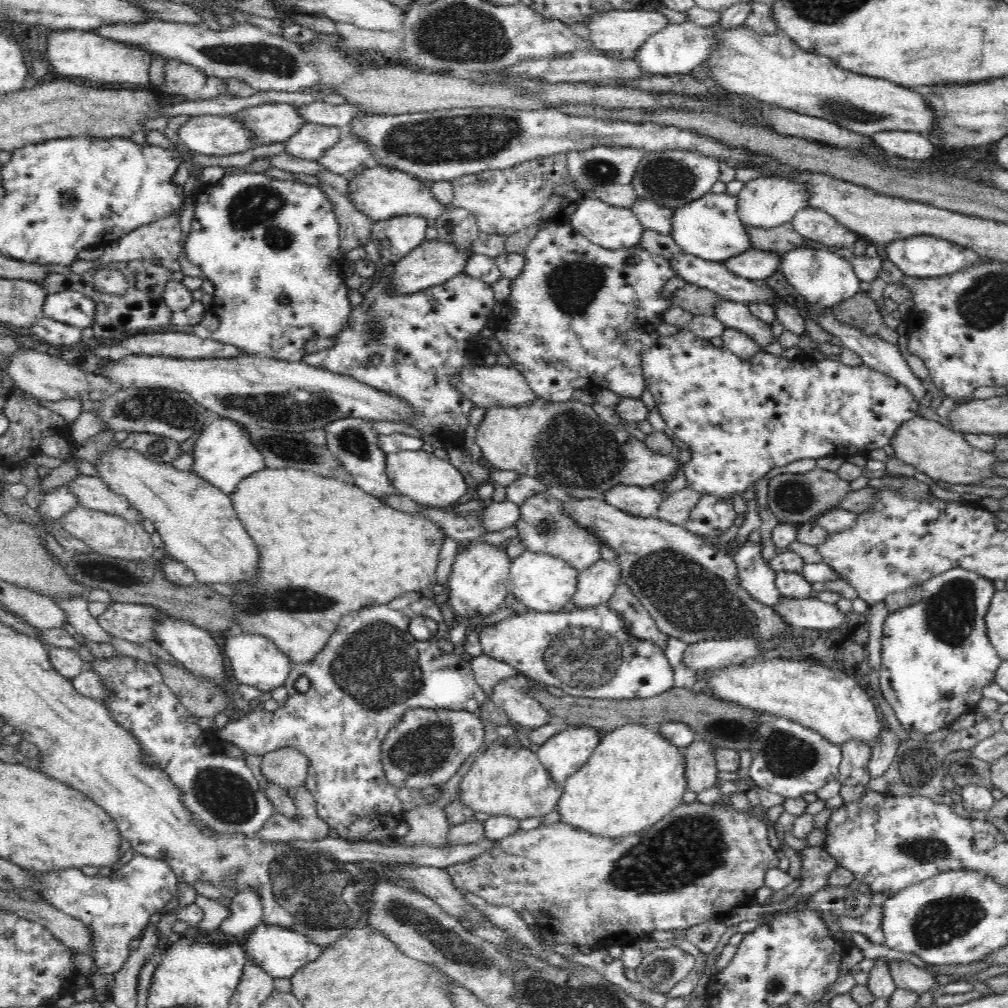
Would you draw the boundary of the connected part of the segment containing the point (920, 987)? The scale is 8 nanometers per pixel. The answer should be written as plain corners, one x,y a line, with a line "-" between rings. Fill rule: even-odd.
889,962
890,972
897,988
922,994
934,990
938,984
935,975
910,964
910,962

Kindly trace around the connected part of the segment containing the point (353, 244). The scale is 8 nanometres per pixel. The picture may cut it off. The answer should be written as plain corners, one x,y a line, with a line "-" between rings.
322,183
318,185
330,199
334,206
335,214
340,224
340,247
342,254
358,247
366,246
372,238
372,220
362,212
358,211
351,200
342,196
331,185

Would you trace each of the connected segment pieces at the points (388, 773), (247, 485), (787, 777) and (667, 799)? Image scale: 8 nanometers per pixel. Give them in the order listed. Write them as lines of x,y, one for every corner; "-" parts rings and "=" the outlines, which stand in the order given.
410,709
402,716
402,722
398,722
394,729
388,731
385,742
382,742
382,770
386,780
398,788
421,791
426,786
446,785
462,765
478,755
478,750
484,744
484,737
483,720
466,710
=
266,467
264,470
250,474
250,477
238,483
237,488
231,494
231,501
238,518
242,521
246,532
254,541
256,548
258,548
258,554
260,554
257,573
249,583
246,581
245,583
228,584
236,590
234,592
235,595
231,596
230,599
233,603
235,624
239,626
237,633
260,634
269,638
286,656
290,657
292,664
310,662
316,657
318,652
326,646
330,635
336,630
342,617
348,614
350,610
360,610
364,606
386,604
386,602
394,600
396,596
402,596
405,592
420,592
420,589
430,589
437,583
436,566
438,564
438,554
440,554
445,536
442,528
422,514
408,514
401,510
394,510
381,499
371,494
366,494
355,483
340,482
336,478
326,478
308,471
302,472
302,470
295,469
294,467
279,469
=
758,711
758,723
760,726
757,734
760,734
760,738
750,742
752,763
745,770
753,786
784,798
800,798
803,794
815,792
828,782
837,780
842,762
840,745
830,743
821,734
806,726
774,714
=
631,723
605,732
588,762
566,778
556,806
559,822
606,838
632,836
649,830
683,803
682,796
687,791
685,764
682,749
668,742
653,726

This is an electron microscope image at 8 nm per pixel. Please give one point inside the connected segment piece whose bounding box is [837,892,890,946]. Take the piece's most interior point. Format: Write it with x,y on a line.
869,924

